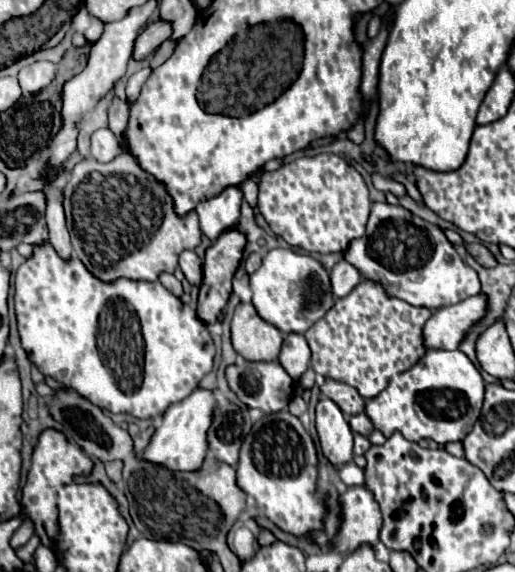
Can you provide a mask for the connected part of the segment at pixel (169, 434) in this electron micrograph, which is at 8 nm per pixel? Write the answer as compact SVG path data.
M197 388L193 394L183 398L181 402L175 402L169 406L169 410L163 414L161 426L155 430L143 458L157 462L169 470L199 470L207 452L209 452L209 442L207 442L207 430L211 428L213 422L213 412L217 408L217 400L211 390L207 388Z

